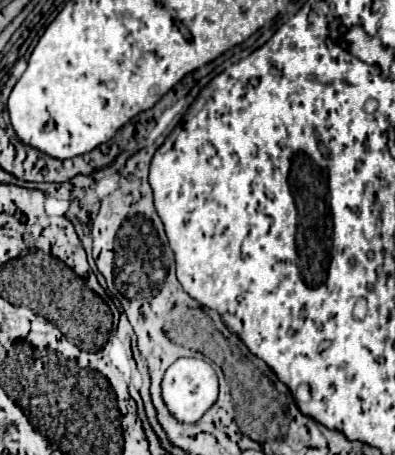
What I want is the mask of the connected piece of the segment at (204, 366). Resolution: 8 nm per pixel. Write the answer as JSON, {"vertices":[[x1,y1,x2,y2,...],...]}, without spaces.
{"vertices":[[182,357,172,363,172,367,164,373,162,397,168,403,174,417,178,417,178,421,182,421,182,423,198,421,214,405,218,394,219,383,216,371,202,359]]}

